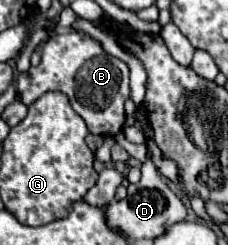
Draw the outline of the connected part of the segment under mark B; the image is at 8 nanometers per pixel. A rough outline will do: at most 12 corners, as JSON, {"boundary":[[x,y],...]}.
{"boundary":[[81,32],[51,34],[21,102],[65,92],[91,134],[123,128],[129,68]]}

